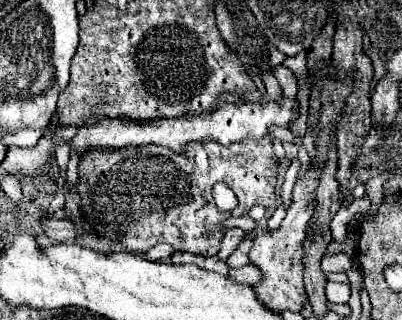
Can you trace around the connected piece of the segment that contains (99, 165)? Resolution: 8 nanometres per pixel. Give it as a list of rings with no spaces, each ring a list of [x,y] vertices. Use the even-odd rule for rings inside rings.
[[[272,138],[236,142],[236,146],[230,148],[216,142],[192,142],[184,148],[184,154],[172,154],[172,150],[164,150],[164,146],[140,146],[140,150],[104,150],[104,154],[88,154],[78,168],[78,192],[82,196],[82,212],[86,220],[100,236],[116,240],[138,254],[148,252],[148,248],[156,246],[158,242],[168,242],[180,252],[214,256],[218,254],[222,240],[216,222],[226,220],[228,216],[242,216],[254,206],[272,206],[276,200],[276,158]],[[216,182],[224,182],[238,196],[238,206],[232,212],[218,214],[212,198],[212,186]]]

